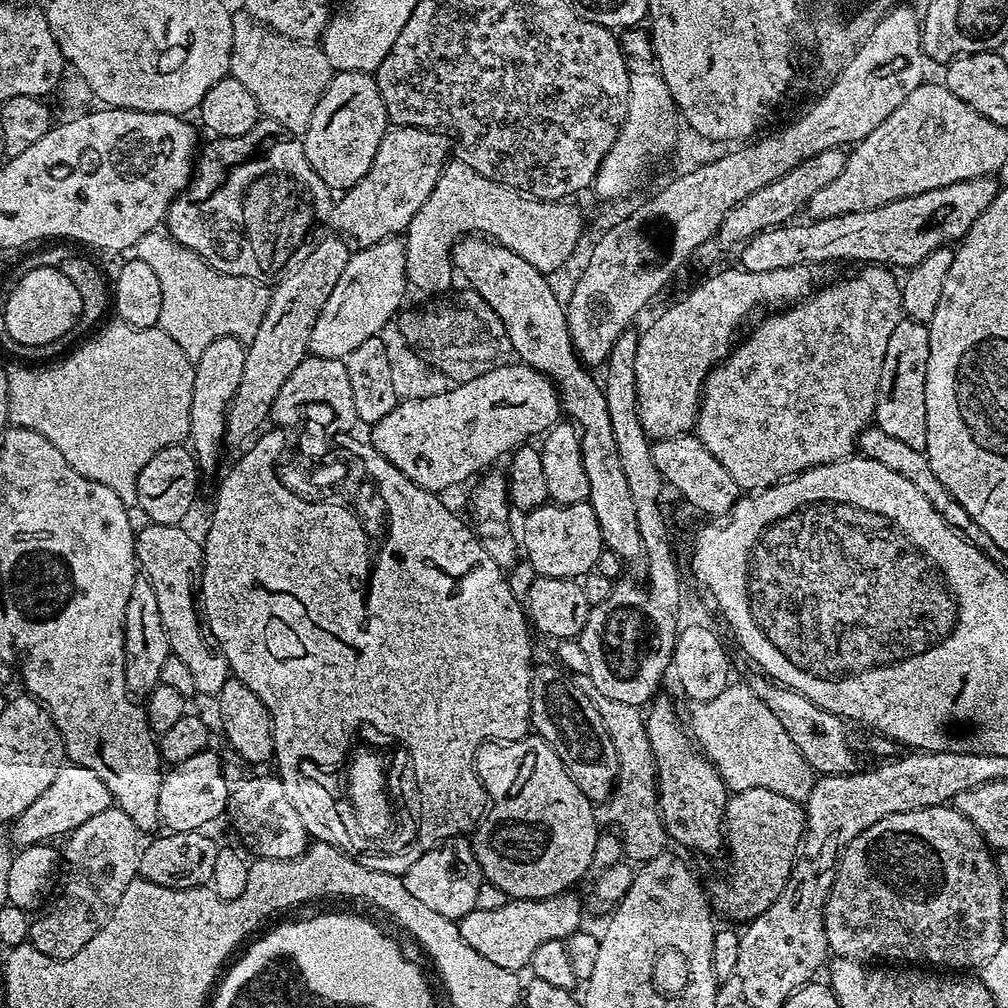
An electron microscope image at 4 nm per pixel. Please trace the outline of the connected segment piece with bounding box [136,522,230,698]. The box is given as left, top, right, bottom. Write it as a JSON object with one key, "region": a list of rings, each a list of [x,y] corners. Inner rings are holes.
{"region":[[[145,523],[144,529],[136,532],[136,562],[139,571],[154,586],[154,595],[158,601],[158,610],[162,613],[162,626],[168,631],[168,641],[172,647],[171,655],[182,658],[182,663],[190,669],[194,677],[194,686],[202,697],[219,697],[222,686],[230,678],[230,669],[226,654],[217,644],[214,634],[210,631],[202,615],[202,601],[198,595],[200,575],[204,573],[204,546],[196,540],[180,524]]]}

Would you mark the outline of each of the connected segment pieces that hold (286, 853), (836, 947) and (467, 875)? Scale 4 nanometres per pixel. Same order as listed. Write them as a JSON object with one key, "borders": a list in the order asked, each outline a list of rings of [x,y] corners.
{"borders":[[[[277,775],[254,776],[237,787],[231,789],[228,796],[228,807],[226,809],[227,819],[232,820],[235,832],[242,840],[243,844],[252,852],[257,859],[286,861],[293,860],[304,854],[310,846],[310,832],[303,826],[293,804],[286,798],[286,788],[282,785]]],[[[939,804],[922,810],[906,810],[906,814],[890,814],[874,822],[874,826],[862,830],[862,834],[858,834],[848,843],[835,870],[832,892],[828,895],[824,911],[826,938],[833,957],[841,956],[861,962],[903,962],[908,966],[939,966],[944,970],[976,970],[986,962],[986,958],[991,958],[998,951],[1000,944],[1005,943],[1006,930],[1002,926],[1002,910],[1006,907],[1006,886],[1000,880],[1000,871],[996,868],[993,853],[984,843],[983,834],[976,829],[974,822],[970,822],[970,818],[966,818],[954,806]]],[[[450,836],[426,850],[426,854],[422,854],[422,858],[418,858],[410,870],[403,872],[402,879],[410,895],[418,898],[418,902],[424,903],[429,910],[442,914],[442,918],[459,922],[481,903],[482,877],[478,858],[472,849],[471,839],[464,836]]]]}

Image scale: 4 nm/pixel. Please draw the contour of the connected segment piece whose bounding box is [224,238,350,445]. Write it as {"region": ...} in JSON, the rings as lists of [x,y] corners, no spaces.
{"region":[[[335,239],[322,241],[271,289],[262,326],[258,326],[258,334],[254,334],[247,345],[246,366],[242,370],[238,394],[234,394],[228,407],[224,439],[229,445],[240,444],[248,439],[251,441],[265,427],[263,424],[269,423],[274,398],[278,398],[282,382],[286,382],[286,378],[290,378],[292,371],[309,355],[308,343],[314,324],[318,322],[320,311],[326,306],[326,300],[330,298],[334,286],[338,286],[342,270],[346,270],[348,265],[349,245],[343,239]]]}

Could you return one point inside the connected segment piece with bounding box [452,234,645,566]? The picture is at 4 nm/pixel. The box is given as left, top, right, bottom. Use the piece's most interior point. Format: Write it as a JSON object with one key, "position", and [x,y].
{"position":[537,321]}

